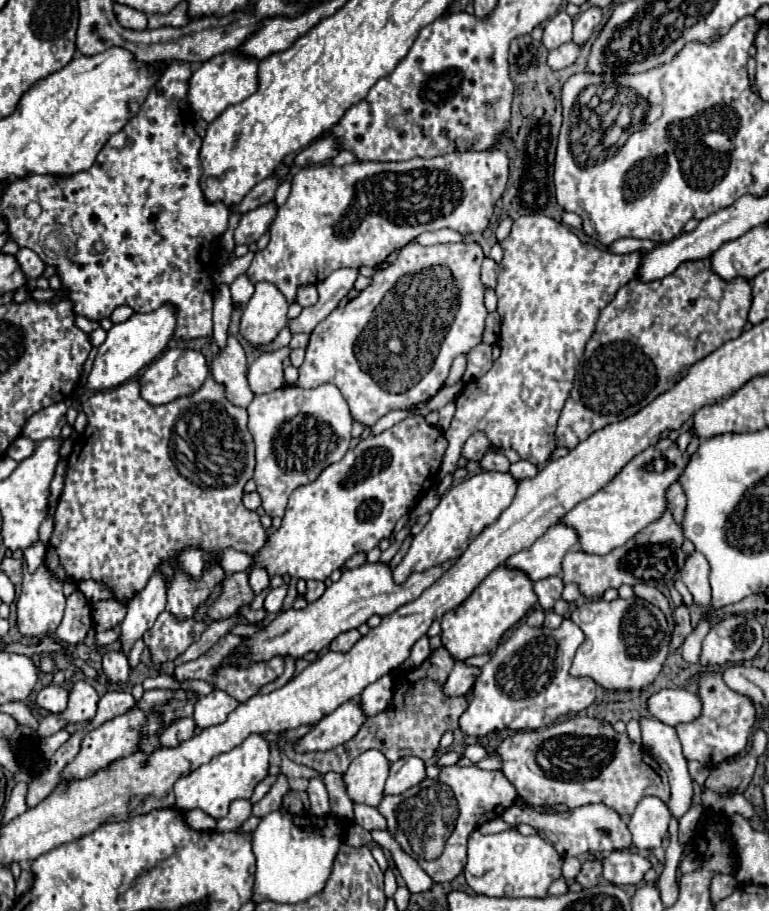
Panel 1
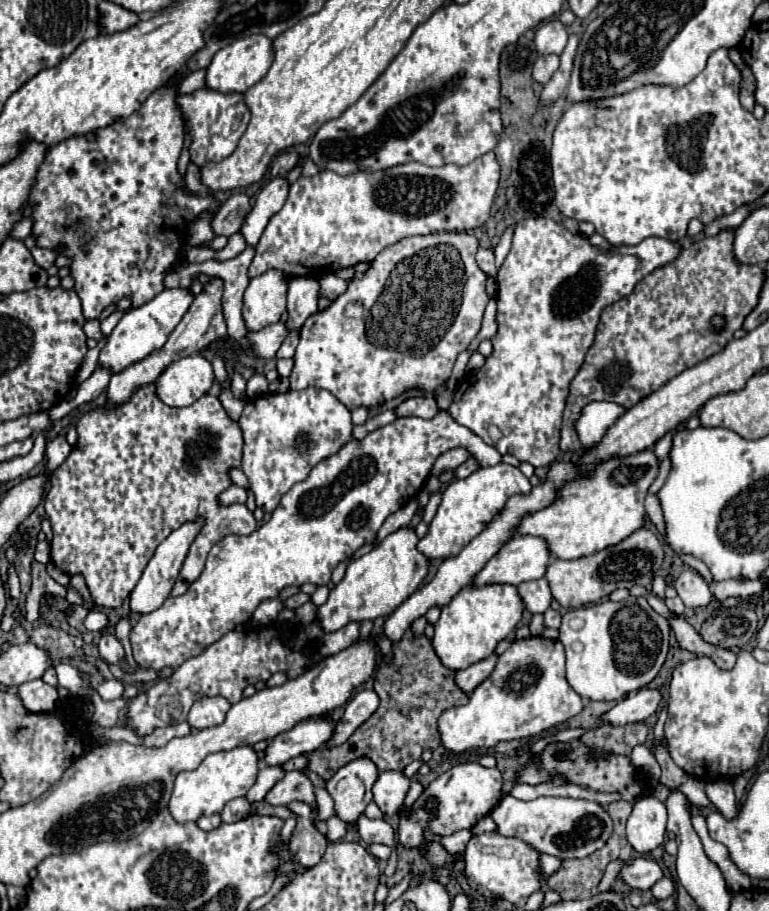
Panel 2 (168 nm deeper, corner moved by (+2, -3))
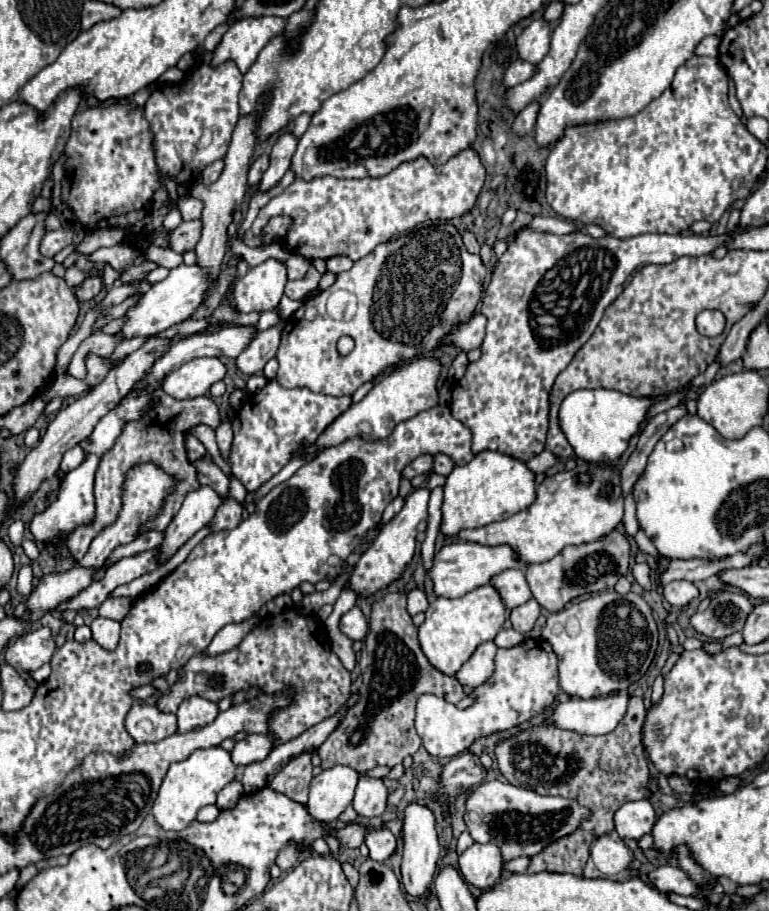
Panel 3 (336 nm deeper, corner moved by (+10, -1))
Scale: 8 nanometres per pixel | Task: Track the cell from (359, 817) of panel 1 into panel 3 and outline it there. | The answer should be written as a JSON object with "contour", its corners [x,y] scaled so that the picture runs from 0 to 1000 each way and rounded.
{"contour":[[[492,909],[479,913],[473,926],[481,933],[481,942],[489,946],[499,946],[515,935],[515,918],[505,909]]]}

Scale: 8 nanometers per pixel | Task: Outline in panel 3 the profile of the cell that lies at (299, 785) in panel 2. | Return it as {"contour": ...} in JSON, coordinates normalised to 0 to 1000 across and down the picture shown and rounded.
{"contour":[[[406,825],[380,832],[351,858],[351,865],[372,872],[382,880],[401,880],[401,863],[406,856]]]}

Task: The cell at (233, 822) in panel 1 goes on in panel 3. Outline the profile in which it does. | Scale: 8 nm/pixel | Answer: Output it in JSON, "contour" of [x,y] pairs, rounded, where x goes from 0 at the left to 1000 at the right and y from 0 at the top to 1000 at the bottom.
{"contour":[[[302,856],[299,861],[294,861],[286,869],[283,869],[283,878],[281,878],[281,885],[286,889],[296,889],[296,887],[304,887],[304,883],[309,880],[309,876],[315,874],[315,858],[312,856]]]}

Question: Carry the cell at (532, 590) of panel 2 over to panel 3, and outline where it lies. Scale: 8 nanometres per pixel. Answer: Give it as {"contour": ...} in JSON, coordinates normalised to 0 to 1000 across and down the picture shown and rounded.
{"contour":[[[663,623],[658,628],[650,628],[648,632],[642,632],[642,637],[637,637],[637,641],[648,648],[655,665],[663,670],[692,656],[692,650],[679,626]]]}

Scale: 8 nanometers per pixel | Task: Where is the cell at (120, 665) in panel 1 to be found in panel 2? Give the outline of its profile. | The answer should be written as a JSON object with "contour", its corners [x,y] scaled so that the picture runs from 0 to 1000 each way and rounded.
{"contour":[[[135,696],[135,698],[130,700],[127,714],[130,714],[130,722],[133,722],[138,729],[156,729],[159,722],[161,722],[161,711],[159,711],[159,707],[151,703],[148,696]]]}

